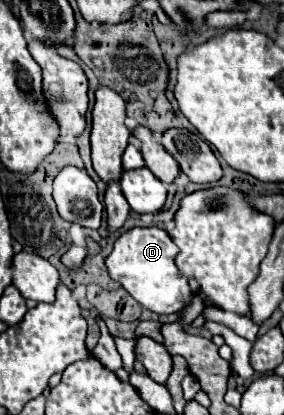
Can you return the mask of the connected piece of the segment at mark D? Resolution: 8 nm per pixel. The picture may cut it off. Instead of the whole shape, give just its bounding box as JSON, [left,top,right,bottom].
[106,228,192,314]

